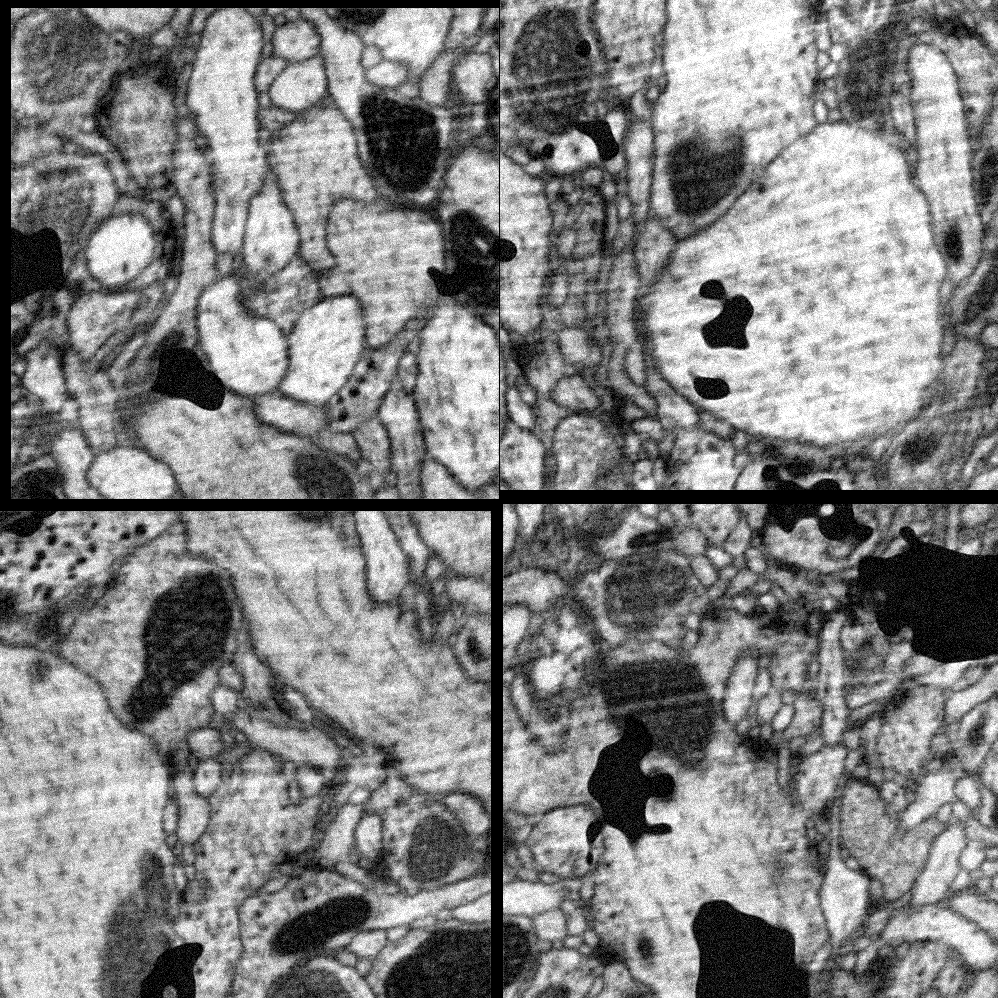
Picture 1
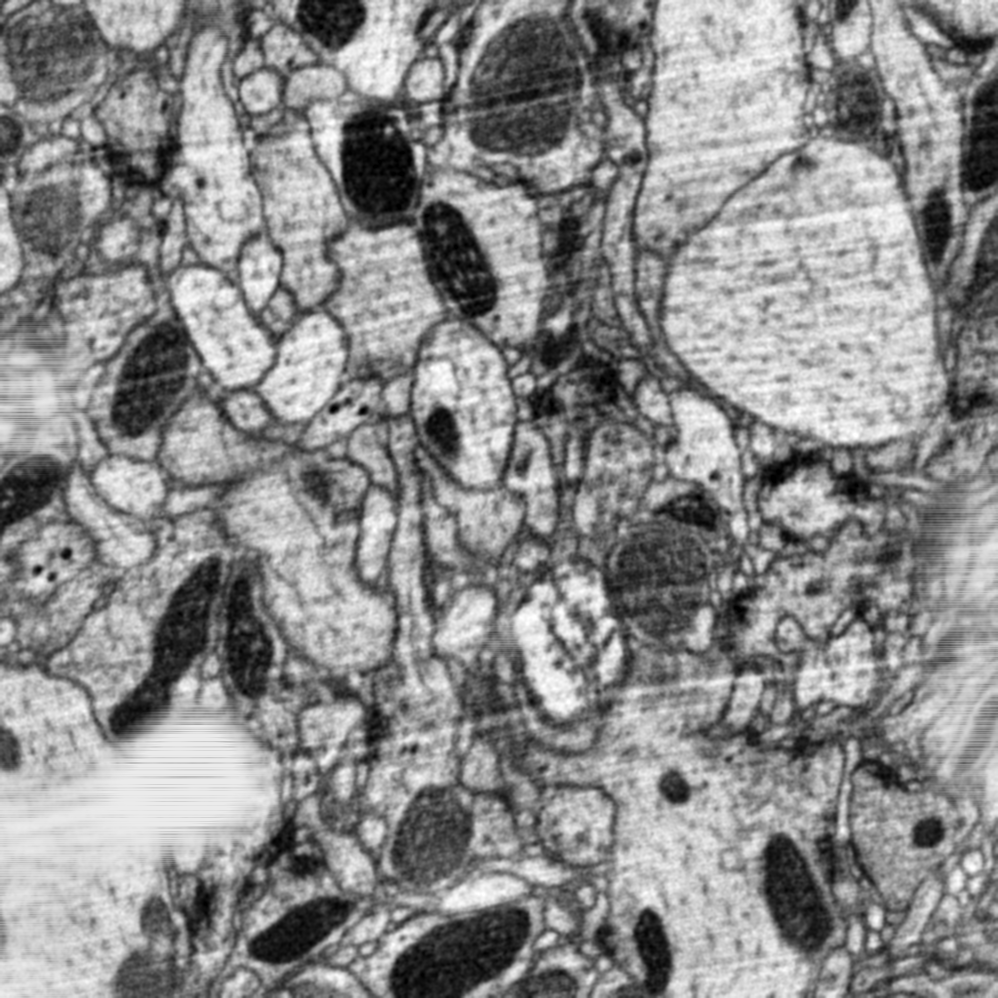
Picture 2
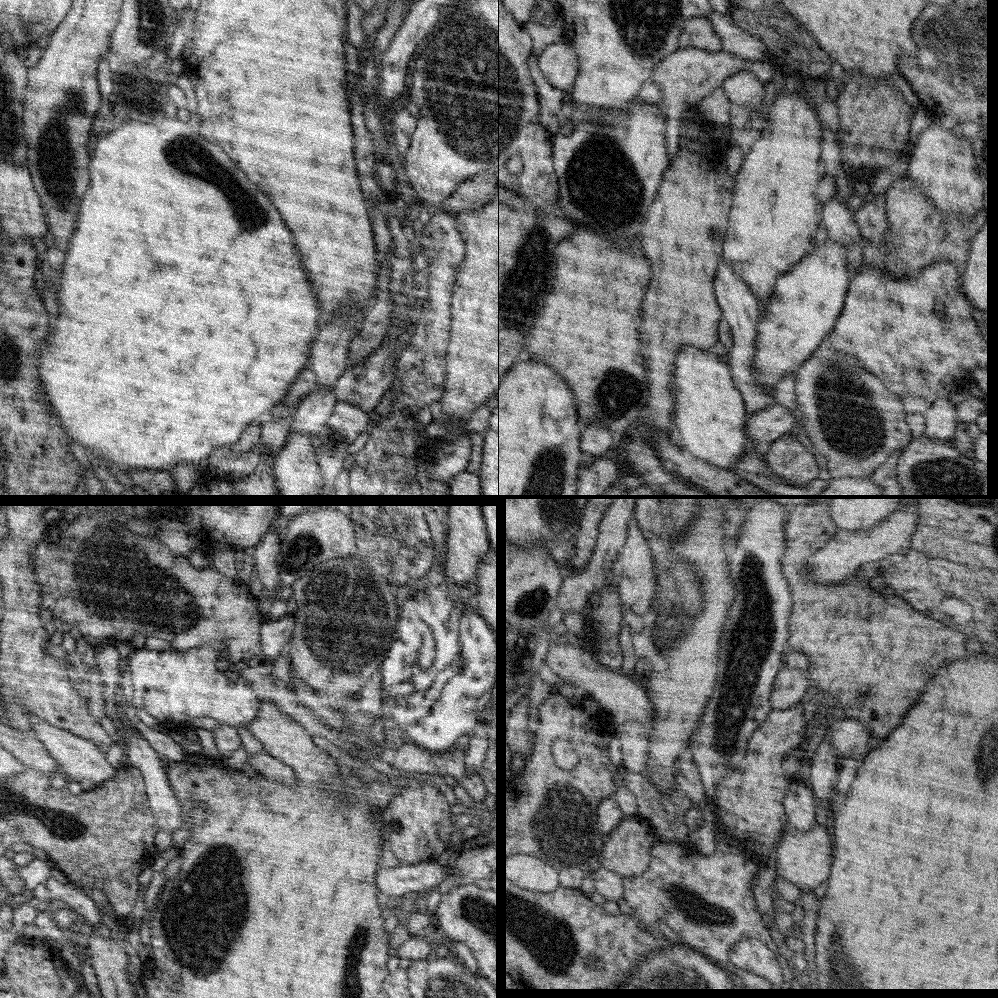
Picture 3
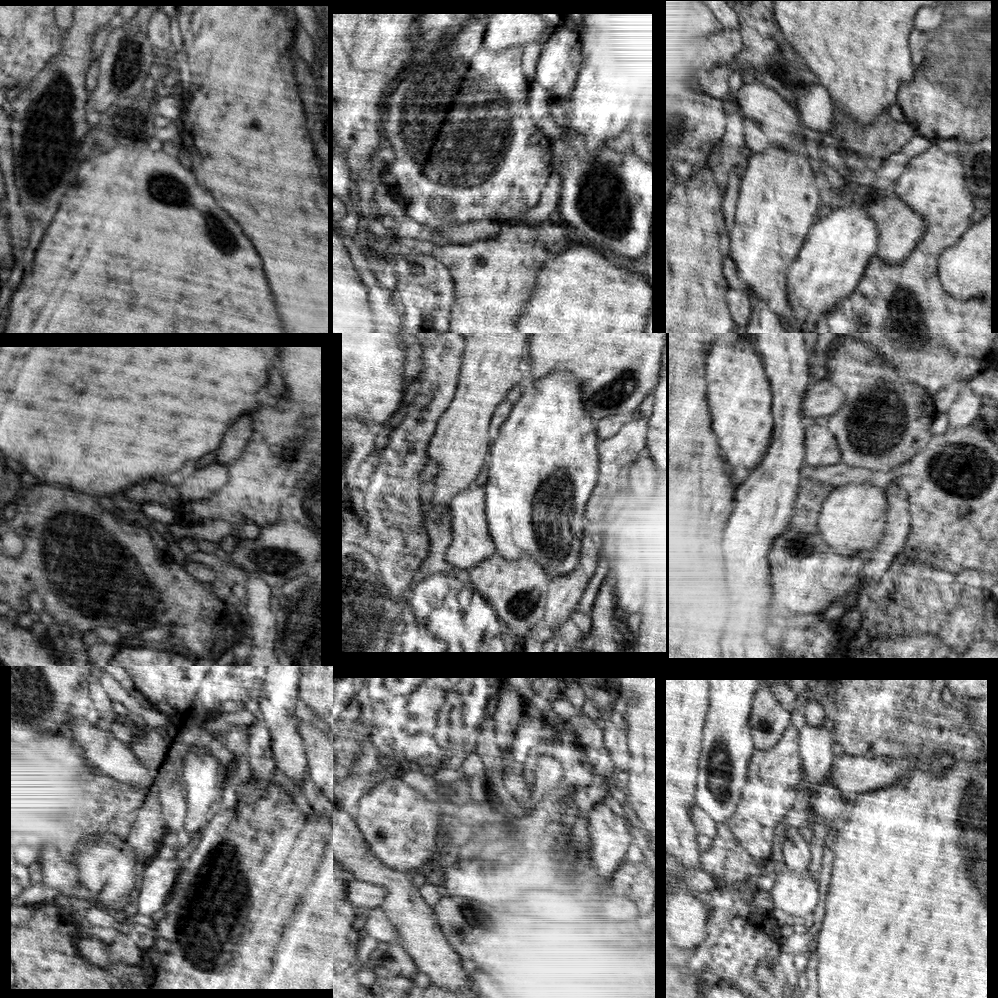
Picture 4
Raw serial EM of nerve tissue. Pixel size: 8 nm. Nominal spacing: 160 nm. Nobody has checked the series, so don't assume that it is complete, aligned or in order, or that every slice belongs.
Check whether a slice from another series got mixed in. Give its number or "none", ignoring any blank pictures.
none

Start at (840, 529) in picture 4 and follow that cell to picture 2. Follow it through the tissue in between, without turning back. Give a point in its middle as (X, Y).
(131, 487)

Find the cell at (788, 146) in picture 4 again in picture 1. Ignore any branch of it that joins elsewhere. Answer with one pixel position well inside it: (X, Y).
(300, 84)

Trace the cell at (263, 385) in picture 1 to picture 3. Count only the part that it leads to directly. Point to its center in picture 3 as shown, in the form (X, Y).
(805, 307)

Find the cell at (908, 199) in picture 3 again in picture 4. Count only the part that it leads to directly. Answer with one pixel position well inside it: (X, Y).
(900, 228)

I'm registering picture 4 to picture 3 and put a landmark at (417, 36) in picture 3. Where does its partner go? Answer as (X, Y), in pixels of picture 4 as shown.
(379, 71)

